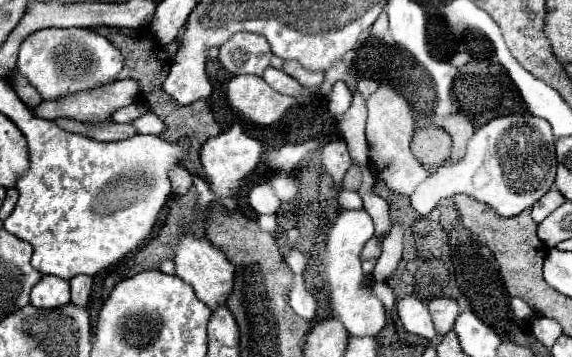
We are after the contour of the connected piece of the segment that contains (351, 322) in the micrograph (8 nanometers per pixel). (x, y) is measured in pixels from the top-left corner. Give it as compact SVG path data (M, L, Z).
M342 210L332 230L328 232L326 248L320 254L318 272L322 280L330 286L330 306L334 316L346 326L350 336L376 336L386 326L384 304L376 298L372 286L366 282L366 274L360 266L360 252L364 244L372 238L374 224L370 214L362 210Z

